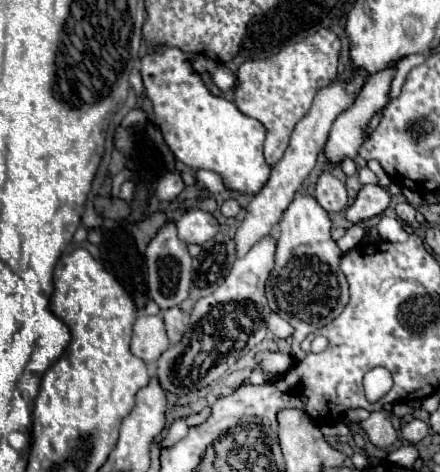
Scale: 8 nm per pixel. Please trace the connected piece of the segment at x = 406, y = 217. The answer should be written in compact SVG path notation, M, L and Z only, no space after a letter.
M398 203L396 205L396 213L398 213L398 217L402 219L402 221L406 221L406 223L414 223L414 213L416 213L416 209L410 205L410 203Z

